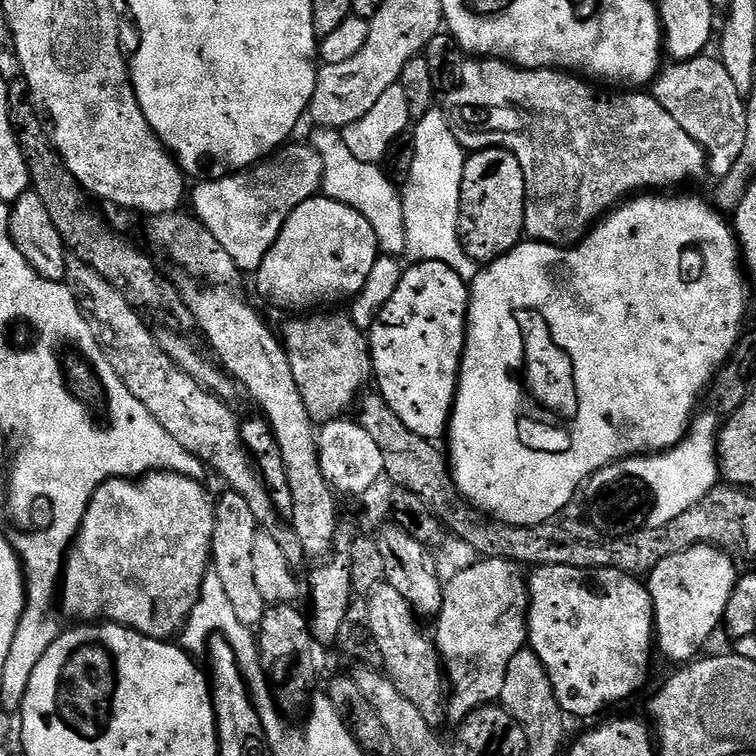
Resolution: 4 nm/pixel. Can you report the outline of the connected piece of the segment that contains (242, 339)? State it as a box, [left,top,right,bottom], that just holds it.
[146,210,338,557]

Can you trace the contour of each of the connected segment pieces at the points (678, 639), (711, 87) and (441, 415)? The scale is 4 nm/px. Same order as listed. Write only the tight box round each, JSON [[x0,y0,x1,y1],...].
[[646,544,738,666],[650,54,747,179],[370,260,469,442]]

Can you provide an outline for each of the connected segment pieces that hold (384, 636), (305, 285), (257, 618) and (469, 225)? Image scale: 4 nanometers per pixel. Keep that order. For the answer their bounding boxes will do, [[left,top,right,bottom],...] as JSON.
[[366,582,446,726],[254,194,379,310],[210,490,266,629],[460,148,526,266]]

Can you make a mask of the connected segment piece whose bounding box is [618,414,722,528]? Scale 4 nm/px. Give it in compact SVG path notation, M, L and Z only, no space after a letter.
M697 415L688 435L667 452L641 454L619 461L621 477L639 480L652 492L652 513L647 527L657 528L666 526L666 522L674 522L678 514L690 510L694 502L702 502L702 498L706 498L706 494L710 494L712 489L717 487L716 441L722 424L715 415L712 416Z

